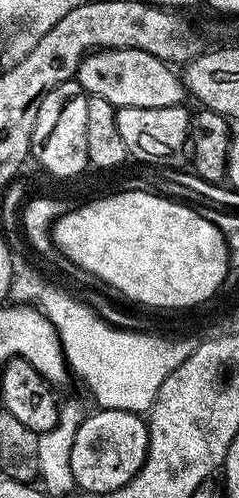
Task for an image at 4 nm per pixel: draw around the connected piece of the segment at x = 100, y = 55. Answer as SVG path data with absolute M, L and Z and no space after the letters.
M142 49L93 51L76 71L75 82L85 96L102 97L112 107L130 109L166 109L185 102L186 88L177 68Z

